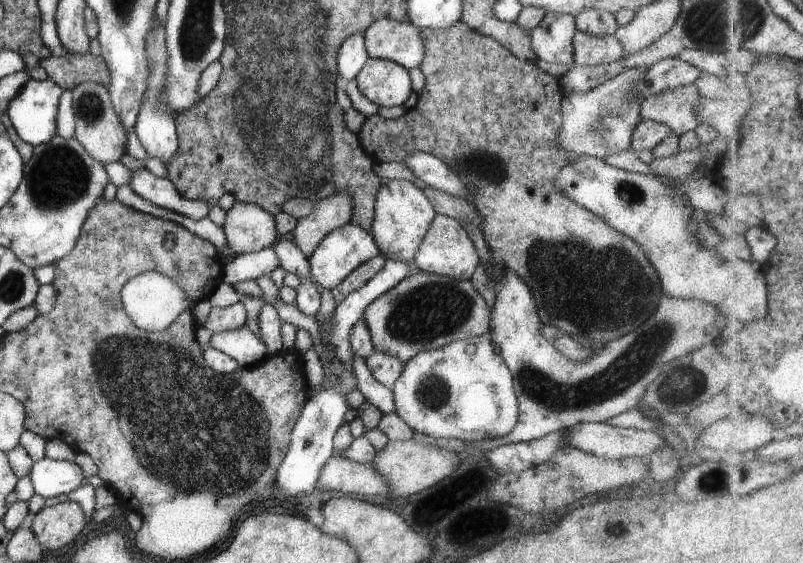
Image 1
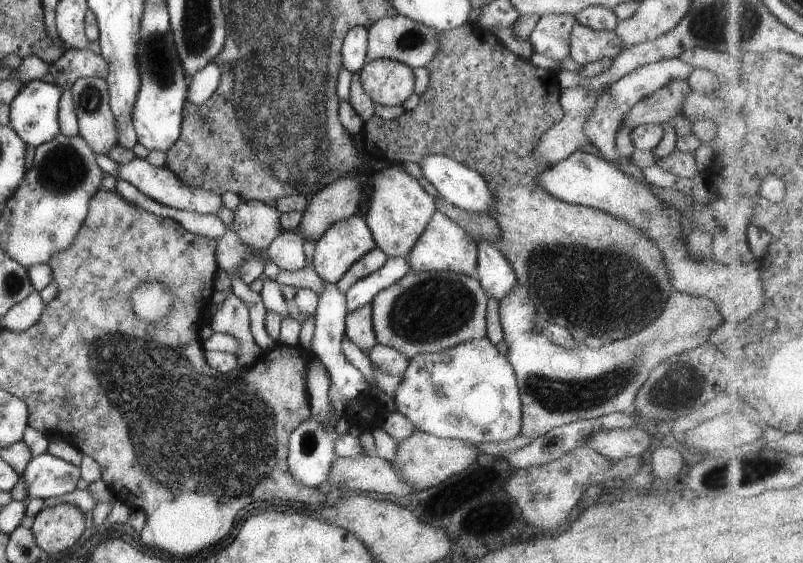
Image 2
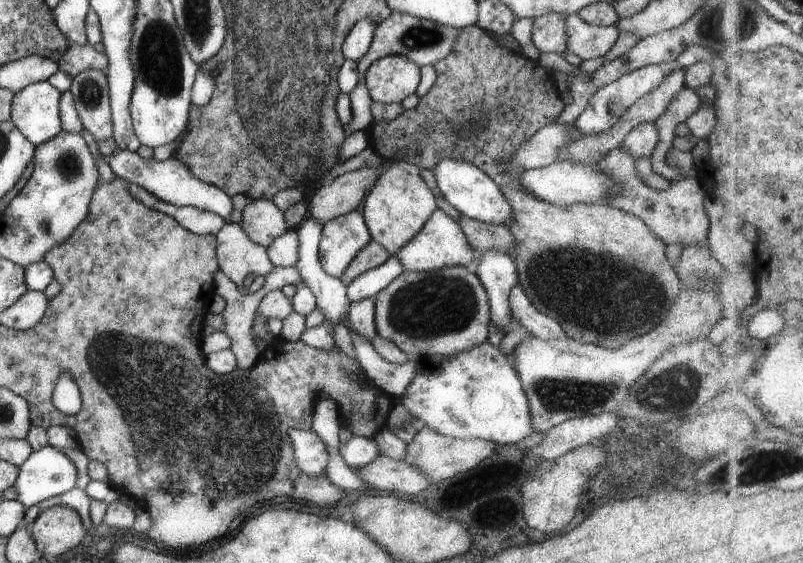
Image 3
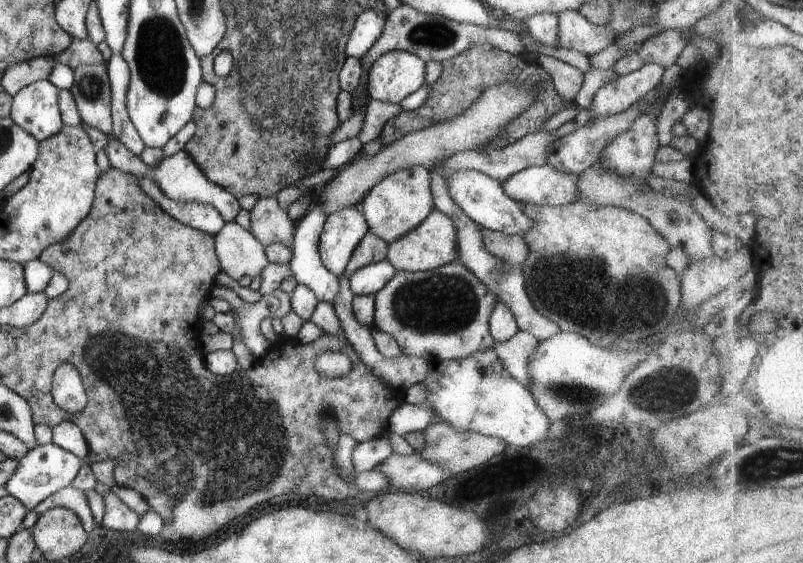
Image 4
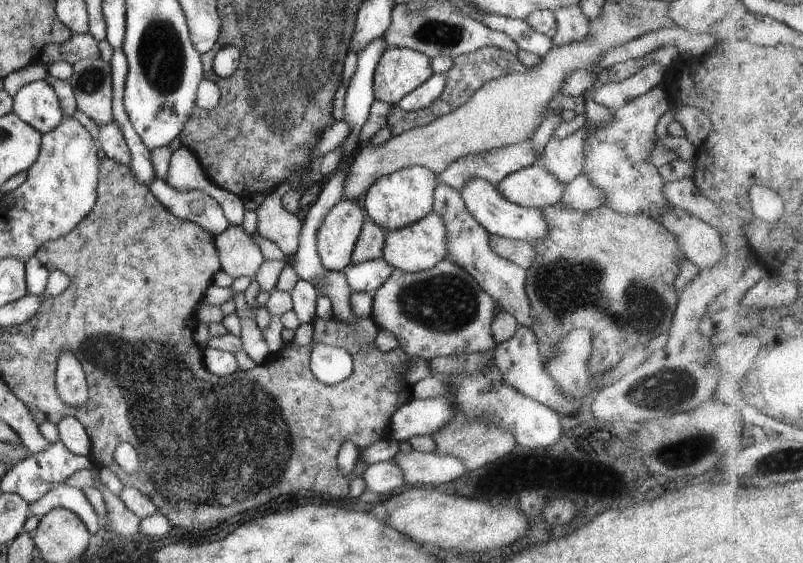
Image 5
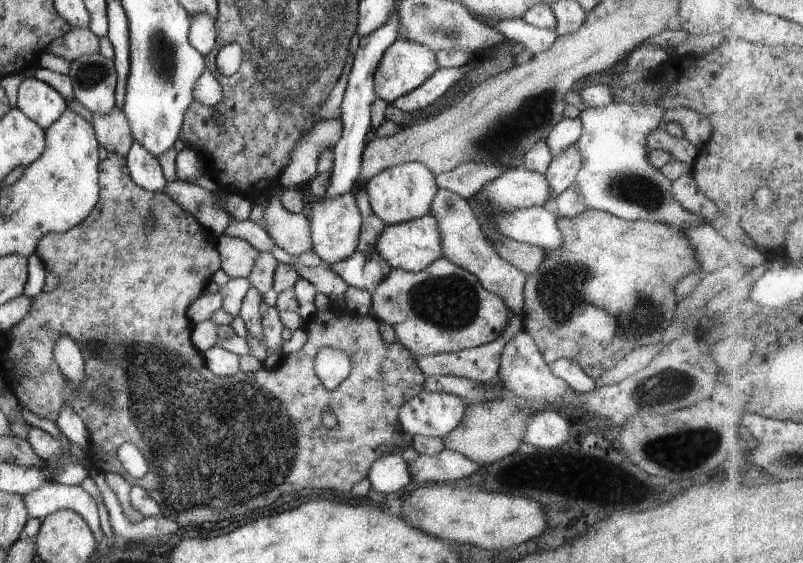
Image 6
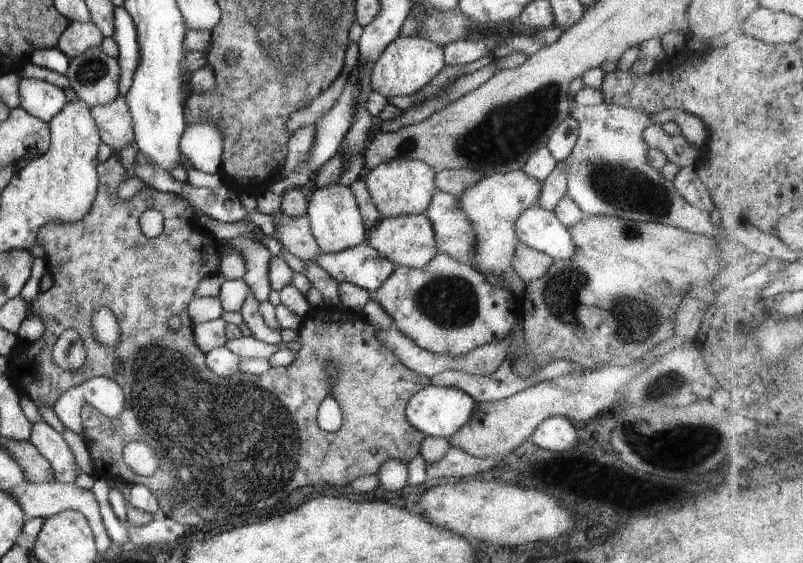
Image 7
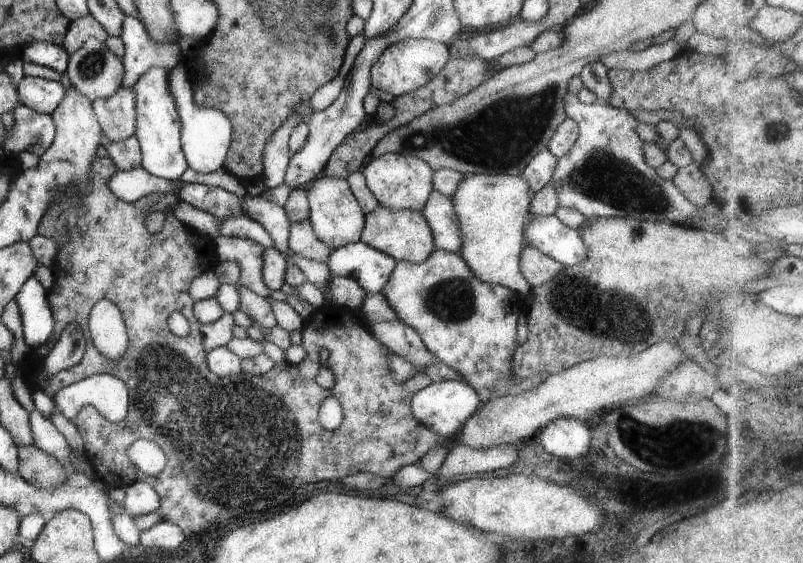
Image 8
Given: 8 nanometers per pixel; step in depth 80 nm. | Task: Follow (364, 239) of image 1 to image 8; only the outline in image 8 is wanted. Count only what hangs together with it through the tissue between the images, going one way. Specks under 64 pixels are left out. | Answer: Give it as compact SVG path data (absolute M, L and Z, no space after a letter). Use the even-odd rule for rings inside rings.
M320 174L313 179L313 184L306 191L309 205L307 220L311 225L313 234L330 249L336 249L349 243L360 240L364 227L364 214L359 208L346 179L325 177Z

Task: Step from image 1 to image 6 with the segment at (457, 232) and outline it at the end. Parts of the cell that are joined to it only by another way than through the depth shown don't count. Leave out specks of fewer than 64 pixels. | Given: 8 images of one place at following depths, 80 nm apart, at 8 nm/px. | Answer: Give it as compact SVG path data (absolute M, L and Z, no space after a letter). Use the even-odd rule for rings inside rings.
M433 215L400 222L394 225L384 225L381 234L376 240L375 252L391 269L403 269L404 271L420 271L436 258L442 256L441 235L438 224Z

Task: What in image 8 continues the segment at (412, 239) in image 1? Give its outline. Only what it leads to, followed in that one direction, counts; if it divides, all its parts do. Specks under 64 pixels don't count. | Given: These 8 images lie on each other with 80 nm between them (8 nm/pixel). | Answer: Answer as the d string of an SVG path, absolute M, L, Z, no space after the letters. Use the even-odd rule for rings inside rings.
M385 153L378 157L370 156L361 166L367 188L379 205L391 210L409 209L419 211L427 202L432 191L432 168L415 157Z

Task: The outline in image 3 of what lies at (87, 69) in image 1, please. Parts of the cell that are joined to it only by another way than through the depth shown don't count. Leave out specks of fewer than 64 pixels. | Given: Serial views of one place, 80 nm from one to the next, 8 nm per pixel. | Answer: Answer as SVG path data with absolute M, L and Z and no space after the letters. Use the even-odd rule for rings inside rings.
M71 44L58 60L57 66L60 71L73 78L85 69L105 72L107 63L105 53L95 51L89 44Z

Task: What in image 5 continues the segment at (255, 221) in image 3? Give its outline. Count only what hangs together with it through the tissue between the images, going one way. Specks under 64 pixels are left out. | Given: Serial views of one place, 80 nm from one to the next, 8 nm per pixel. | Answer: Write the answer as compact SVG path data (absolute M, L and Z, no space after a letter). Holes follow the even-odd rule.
M311 170L296 182L283 181L256 208L256 233L274 242L287 258L296 251L302 219L301 214L291 214L283 208L281 197L289 190L303 189L324 179L320 172Z

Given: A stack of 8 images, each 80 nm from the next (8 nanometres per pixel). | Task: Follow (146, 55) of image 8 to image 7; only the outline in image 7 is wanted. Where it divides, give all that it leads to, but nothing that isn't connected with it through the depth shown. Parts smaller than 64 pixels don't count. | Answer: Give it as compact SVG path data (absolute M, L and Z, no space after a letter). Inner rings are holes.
M121 6L112 8L111 38L117 44L119 65L118 94L124 95L129 88L132 74L138 63L139 49L136 30L129 13Z

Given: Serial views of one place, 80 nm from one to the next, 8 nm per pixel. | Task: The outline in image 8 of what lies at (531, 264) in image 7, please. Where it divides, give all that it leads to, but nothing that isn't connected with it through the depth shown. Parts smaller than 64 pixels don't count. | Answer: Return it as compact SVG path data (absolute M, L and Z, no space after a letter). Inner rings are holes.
M521 247L518 258L519 272L529 283L529 286L536 287L549 280L554 274L562 269L562 264L540 253L536 248Z

